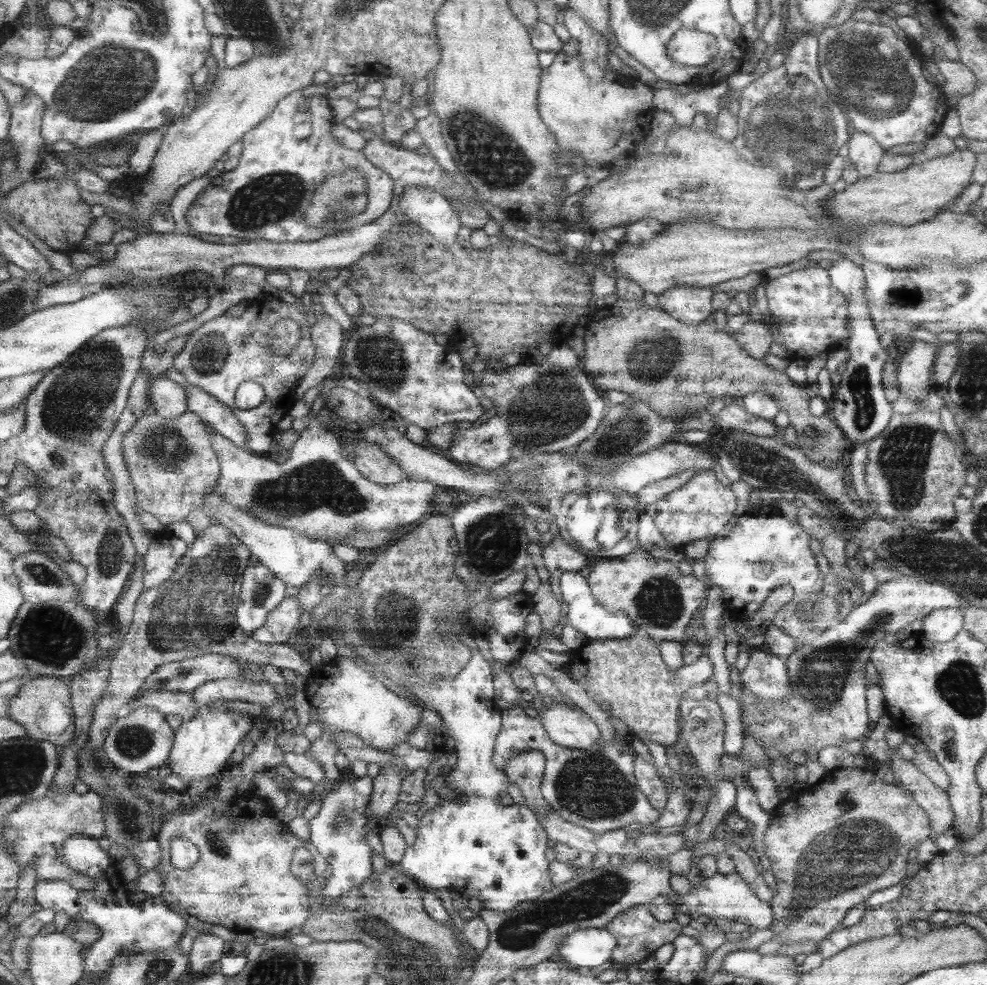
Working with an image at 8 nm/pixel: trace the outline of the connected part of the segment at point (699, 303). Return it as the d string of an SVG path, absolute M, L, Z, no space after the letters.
M676 286L652 300L674 319L692 326L702 324L714 313L713 292L708 288Z

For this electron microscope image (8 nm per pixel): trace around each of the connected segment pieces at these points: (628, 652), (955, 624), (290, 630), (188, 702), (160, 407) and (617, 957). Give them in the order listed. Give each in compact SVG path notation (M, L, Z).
M639 631L628 638L590 640L582 651L576 652L572 662L566 666L564 672L568 673L584 691L588 691L598 704L601 701L606 702L612 709L612 714L627 724L630 729L630 737L639 738L645 744L650 740L654 744L671 746L679 741L679 704L682 698L690 687L704 684L713 678L713 665L712 661L703 655L696 662L688 665L683 664L682 668L678 668L676 672L671 672L661 657L657 642Z
M943 608L923 618L920 632L931 643L946 643L963 629L963 624L964 618L959 609Z
M297 596L288 597L275 611L271 612L268 622L259 628L253 637L266 644L288 643L300 631L298 627L302 618L300 602Z
M159 690L144 693L141 697L131 702L131 706L128 706L127 711L134 711L147 706L147 708L154 708L166 716L169 714L183 716L185 722L188 722L201 712L202 708L197 704L195 692L180 693Z
M157 376L151 384L153 406L160 416L178 418L190 411L186 386L164 376Z
M640 905L623 912L613 918L606 926L617 940L616 948L612 953L610 962L614 964L627 964L638 966L646 961L650 956L664 944L670 944L682 934L682 927L675 919L671 921L659 920L651 912L648 905Z

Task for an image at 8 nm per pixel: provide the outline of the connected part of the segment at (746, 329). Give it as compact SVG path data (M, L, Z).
M754 320L746 322L739 331L734 331L733 338L748 355L761 361L768 356L774 341L771 328Z

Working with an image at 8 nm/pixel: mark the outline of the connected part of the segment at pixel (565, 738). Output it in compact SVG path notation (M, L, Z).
M554 702L539 717L550 740L563 748L587 751L601 743L598 725L583 710Z

